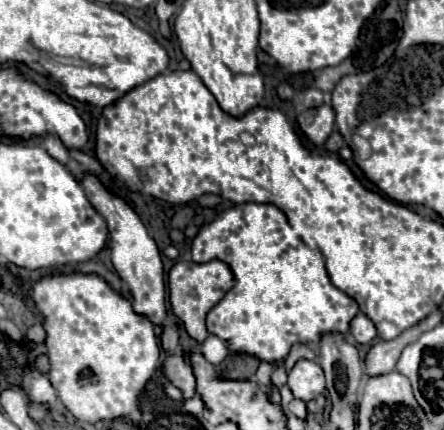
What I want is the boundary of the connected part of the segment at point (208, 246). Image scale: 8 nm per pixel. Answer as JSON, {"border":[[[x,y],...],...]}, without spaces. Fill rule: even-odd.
{"border":[[[241,203],[217,213],[217,217],[211,223],[205,223],[193,239],[191,257],[195,263],[209,263],[219,259],[227,263],[233,273],[235,285],[207,313],[207,331],[223,339],[231,355],[247,353],[273,365],[281,363],[297,343],[317,347],[327,333],[343,333],[345,337],[351,333],[351,321],[359,313],[357,303],[331,283],[323,257],[309,249],[293,233],[287,217],[275,205]]]}

